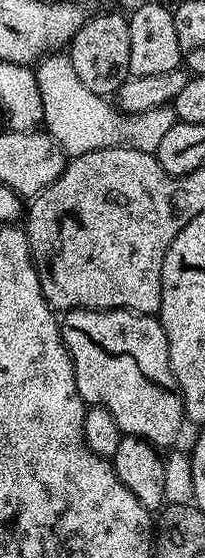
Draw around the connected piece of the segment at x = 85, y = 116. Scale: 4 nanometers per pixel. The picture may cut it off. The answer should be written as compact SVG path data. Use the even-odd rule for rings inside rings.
M65 53L47 54L37 63L36 73L43 104L41 125L66 156L103 150L109 146L130 146L133 150L157 155L160 140L164 140L164 132L168 132L168 128L175 124L170 106L123 116L111 103L111 107L106 103L109 101L103 95L88 92L88 88L80 84L80 76L76 76L76 68L72 68Z

